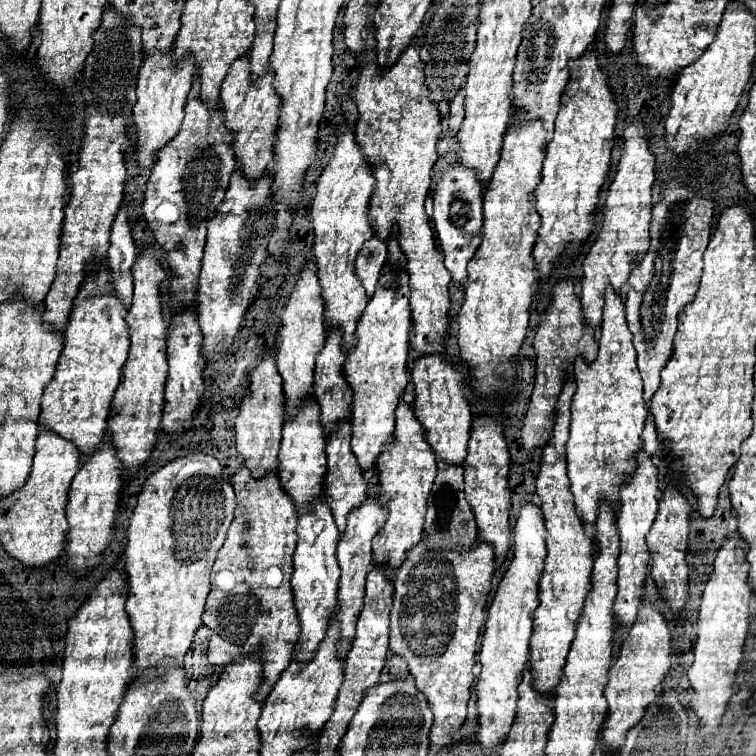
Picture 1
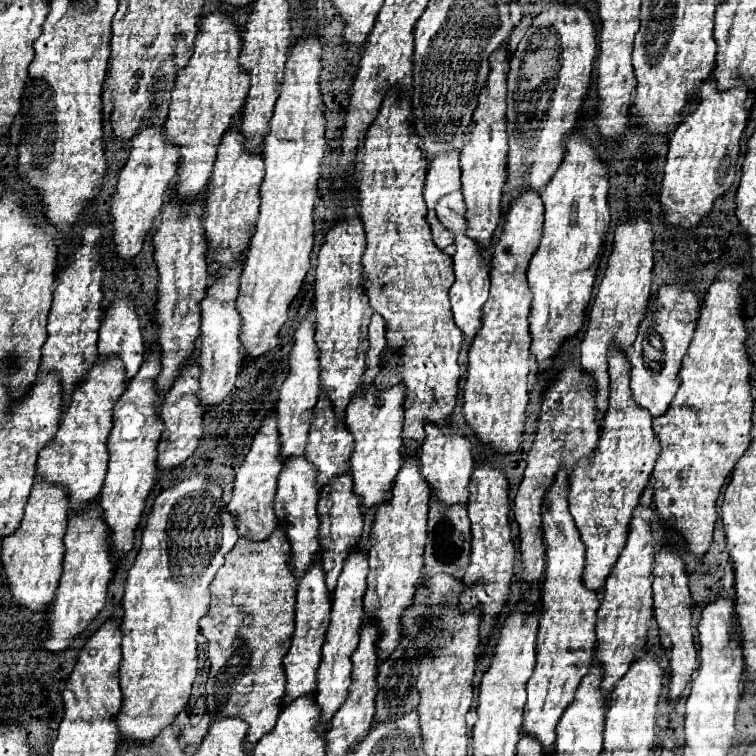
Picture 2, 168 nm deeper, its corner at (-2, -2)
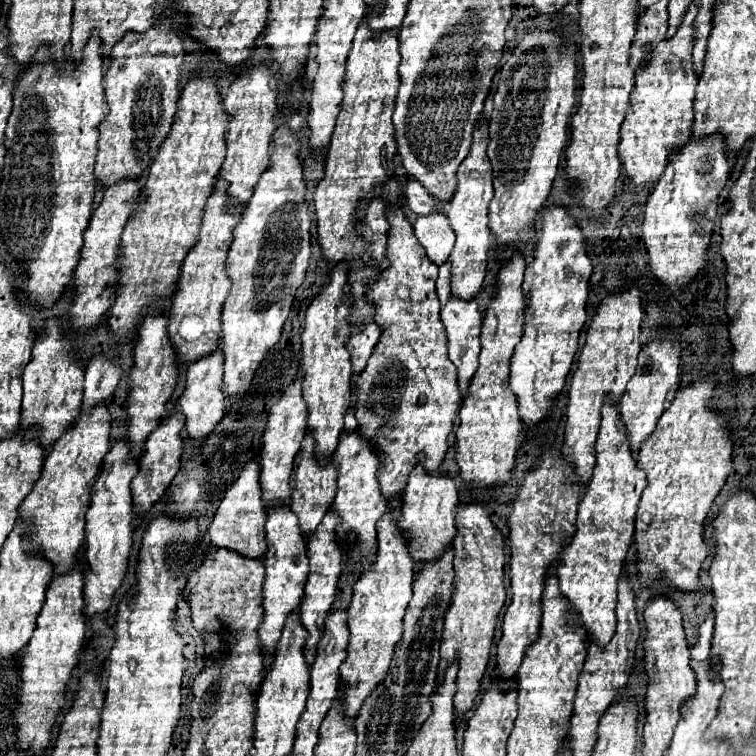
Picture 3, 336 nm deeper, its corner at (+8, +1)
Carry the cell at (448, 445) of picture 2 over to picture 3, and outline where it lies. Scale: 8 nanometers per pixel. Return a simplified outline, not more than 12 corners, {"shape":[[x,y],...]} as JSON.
{"shape":[[420,464],[402,494],[398,530],[416,562],[456,536],[456,484]]}

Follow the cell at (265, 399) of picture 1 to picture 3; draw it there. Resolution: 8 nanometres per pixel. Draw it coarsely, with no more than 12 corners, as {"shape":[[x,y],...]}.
{"shape":[[250,460],[210,528],[212,546],[262,558],[266,508]]}

